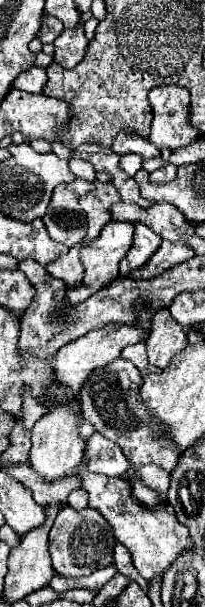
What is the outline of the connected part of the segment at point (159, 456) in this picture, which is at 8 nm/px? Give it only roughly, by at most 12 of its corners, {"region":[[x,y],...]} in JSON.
{"region":[[121,356],[81,388],[83,416],[133,464],[171,472],[139,402],[139,370]]}

